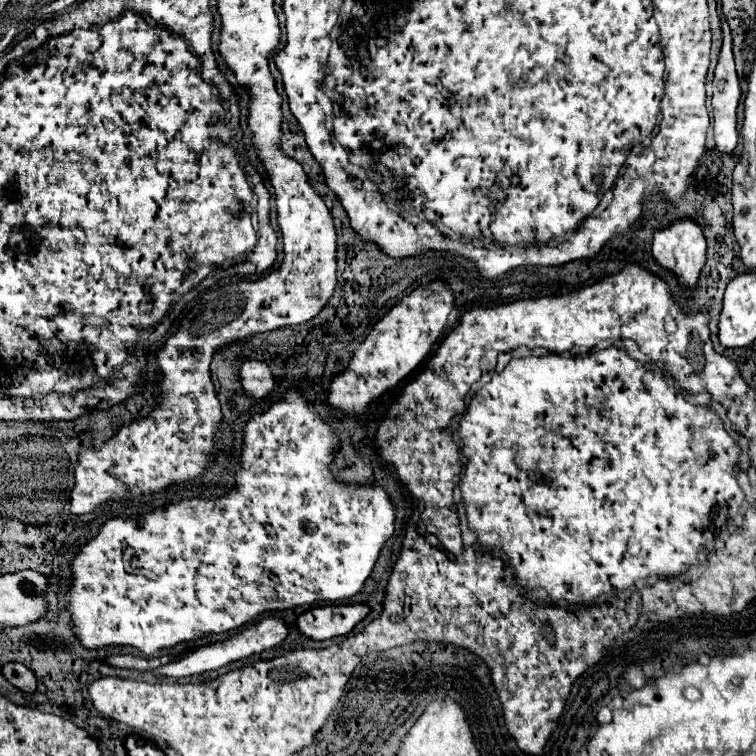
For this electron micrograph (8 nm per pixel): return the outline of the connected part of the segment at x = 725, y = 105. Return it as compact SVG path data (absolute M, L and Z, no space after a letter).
M723 23L723 49L715 69L713 79L713 127L715 127L715 143L719 151L731 153L737 145L737 105L741 97L739 79L735 73L733 51L731 51L731 31L729 25Z

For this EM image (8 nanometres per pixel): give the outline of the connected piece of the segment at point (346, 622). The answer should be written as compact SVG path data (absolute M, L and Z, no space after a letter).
M367 605L313 607L297 617L295 627L301 635L313 641L325 641L339 635L347 635L367 613Z

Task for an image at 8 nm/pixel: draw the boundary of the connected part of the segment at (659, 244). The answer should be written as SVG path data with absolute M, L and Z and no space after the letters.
M691 217L675 219L671 225L667 225L663 229L657 229L653 233L653 257L655 257L655 261L661 267L671 269L679 277L683 287L693 289L695 283L697 283L697 277L701 273L701 267L705 265L705 237L703 237L703 229Z

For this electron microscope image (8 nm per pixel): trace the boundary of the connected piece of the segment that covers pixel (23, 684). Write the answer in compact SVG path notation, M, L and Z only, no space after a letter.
M5 663L3 665L3 677L11 685L15 685L17 689L21 689L25 693L33 693L35 687L37 687L35 673L31 669L27 669L25 665L21 665L21 663Z

